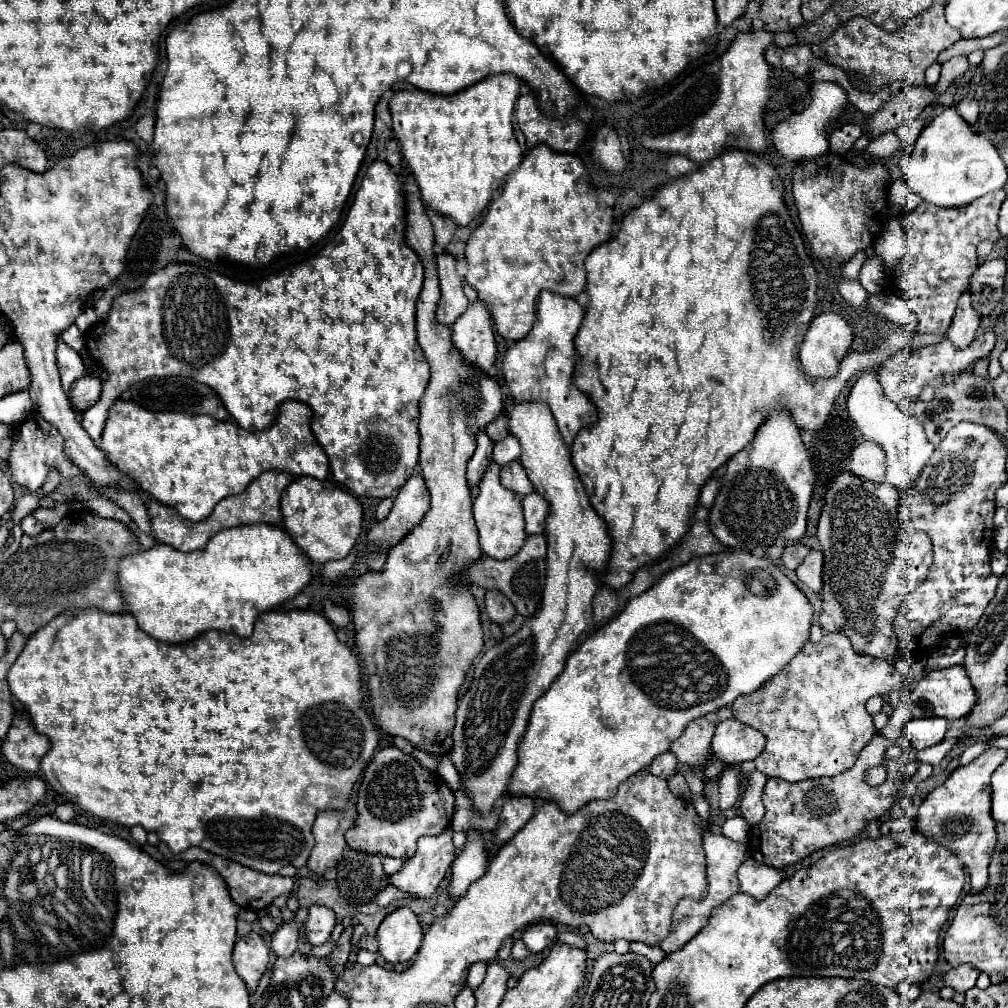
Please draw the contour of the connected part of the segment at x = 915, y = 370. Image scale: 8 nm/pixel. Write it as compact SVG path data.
M985 332L985 334L977 336L975 342L967 348L955 348L951 344L951 340L945 338L941 344L935 344L935 346L925 346L925 348L913 350L913 352L897 352L877 368L879 384L883 386L883 392L891 402L901 402L903 398L917 398L919 392L923 390L923 386L937 384L939 378L945 378L945 376L971 368L971 364L975 360L989 356L993 346L995 346L995 334Z

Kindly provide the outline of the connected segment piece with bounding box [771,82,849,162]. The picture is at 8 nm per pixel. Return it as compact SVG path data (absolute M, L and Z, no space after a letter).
M817 82L811 88L811 104L805 108L805 112L801 114L791 114L787 120L779 122L773 132L771 132L771 140L773 146L777 148L777 152L781 156L785 156L787 160L813 160L817 156L823 156L829 150L829 142L827 142L827 134L831 128L831 120L837 120L839 114L847 108L849 100L847 100L847 92L835 84L835 82Z

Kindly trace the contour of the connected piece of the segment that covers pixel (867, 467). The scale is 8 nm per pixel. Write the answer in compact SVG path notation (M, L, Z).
M861 442L853 452L847 464L847 470L853 476L859 476L869 482L883 482L885 478L885 456L875 442Z

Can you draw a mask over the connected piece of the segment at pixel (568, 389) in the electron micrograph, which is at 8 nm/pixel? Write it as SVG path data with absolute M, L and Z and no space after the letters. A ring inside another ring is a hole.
M541 292L537 302L537 320L531 328L531 332L519 340L513 342L503 360L503 376L507 382L507 388L511 390L511 396L515 402L527 402L527 400L543 400L549 404L557 428L565 440L567 446L573 444L577 432L597 418L597 410L593 402L579 392L571 378L577 362L575 344L573 338L583 322L585 310L573 300L565 296L557 296L553 292Z

